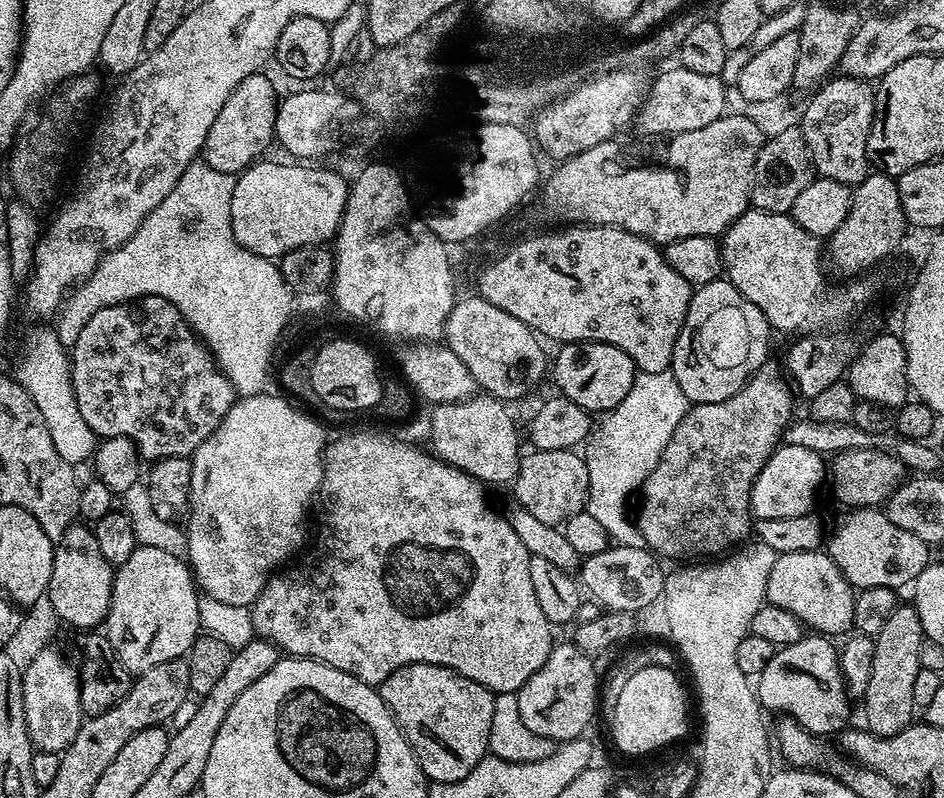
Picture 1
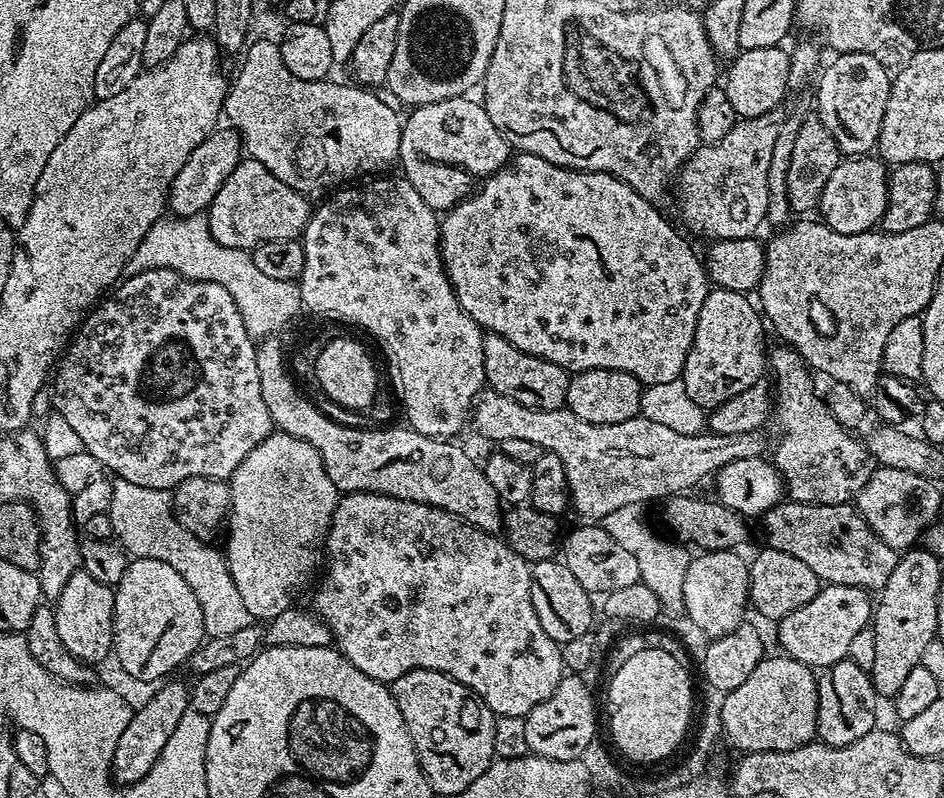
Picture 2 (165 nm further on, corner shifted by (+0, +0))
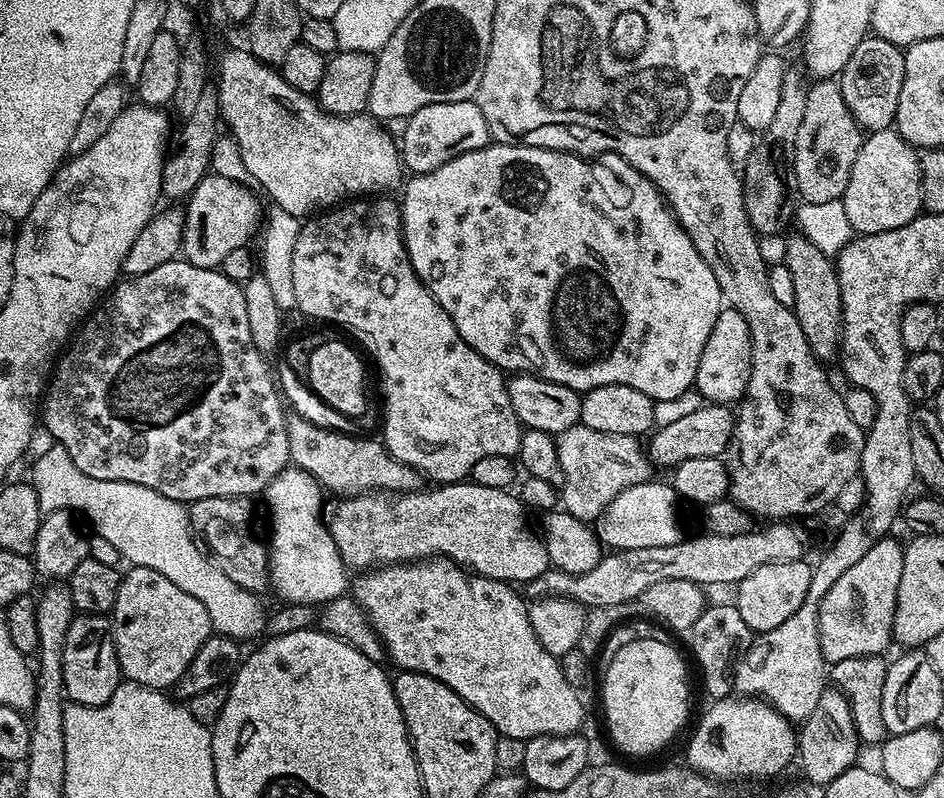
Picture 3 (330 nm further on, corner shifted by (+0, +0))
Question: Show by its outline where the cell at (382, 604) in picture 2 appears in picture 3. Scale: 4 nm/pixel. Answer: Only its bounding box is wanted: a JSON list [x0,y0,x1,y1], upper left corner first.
[358,558,584,741]

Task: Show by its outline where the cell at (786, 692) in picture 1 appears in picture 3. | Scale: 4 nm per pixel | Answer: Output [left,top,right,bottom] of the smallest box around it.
[687,698,798,782]

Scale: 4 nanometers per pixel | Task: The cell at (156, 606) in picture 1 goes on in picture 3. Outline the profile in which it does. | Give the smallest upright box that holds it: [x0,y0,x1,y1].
[110,566,213,689]

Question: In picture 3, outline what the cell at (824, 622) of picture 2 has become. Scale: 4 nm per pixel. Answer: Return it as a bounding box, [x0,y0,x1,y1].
[818,538,904,665]

